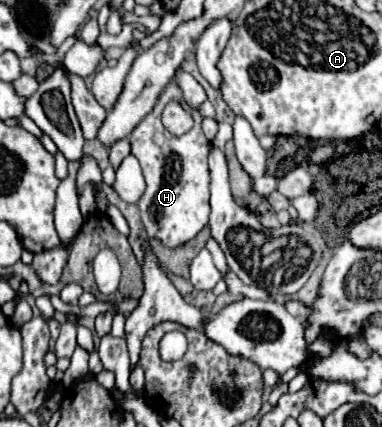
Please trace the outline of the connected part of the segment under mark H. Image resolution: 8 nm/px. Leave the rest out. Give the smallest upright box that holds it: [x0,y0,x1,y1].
[128,83,210,247]

